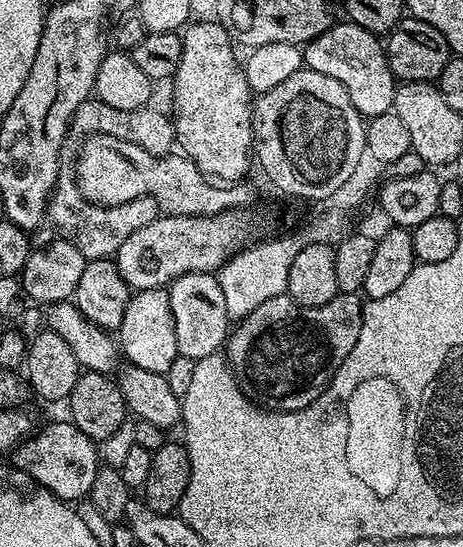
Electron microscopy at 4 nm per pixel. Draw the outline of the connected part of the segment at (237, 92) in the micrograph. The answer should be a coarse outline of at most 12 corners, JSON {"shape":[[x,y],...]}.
{"shape":[[218,21],[183,28],[179,150],[231,185],[254,163],[252,109]]}

